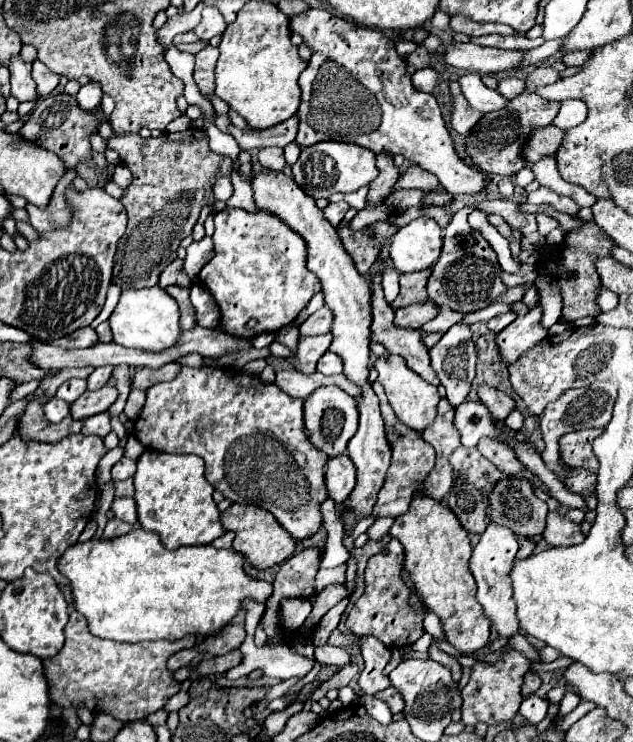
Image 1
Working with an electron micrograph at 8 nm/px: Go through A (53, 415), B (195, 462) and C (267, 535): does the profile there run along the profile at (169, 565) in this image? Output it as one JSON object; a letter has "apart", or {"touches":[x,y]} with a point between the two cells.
{"A":"apart","B":{"touches":[164,545]},"C":{"touches":[240,554]}}

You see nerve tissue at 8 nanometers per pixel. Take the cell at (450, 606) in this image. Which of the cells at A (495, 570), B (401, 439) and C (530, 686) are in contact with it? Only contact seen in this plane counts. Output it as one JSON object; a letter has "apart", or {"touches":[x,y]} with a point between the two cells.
{"A":{"touches":[477,588]},"B":{"touches":[408,504]},"C":"apart"}

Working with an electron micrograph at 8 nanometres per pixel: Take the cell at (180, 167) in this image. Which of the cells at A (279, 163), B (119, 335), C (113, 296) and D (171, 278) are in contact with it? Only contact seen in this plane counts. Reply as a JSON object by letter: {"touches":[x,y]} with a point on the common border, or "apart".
{"A":"apart","B":{"touches":[139,287]},"C":{"touches":[117,285]},"D":{"touches":[164,269]}}

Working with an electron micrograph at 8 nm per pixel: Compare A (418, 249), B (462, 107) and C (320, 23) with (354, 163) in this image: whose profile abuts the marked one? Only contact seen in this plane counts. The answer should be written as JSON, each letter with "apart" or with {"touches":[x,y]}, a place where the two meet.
{"A":"apart","B":"apart","C":{"touches":[342,141]}}

